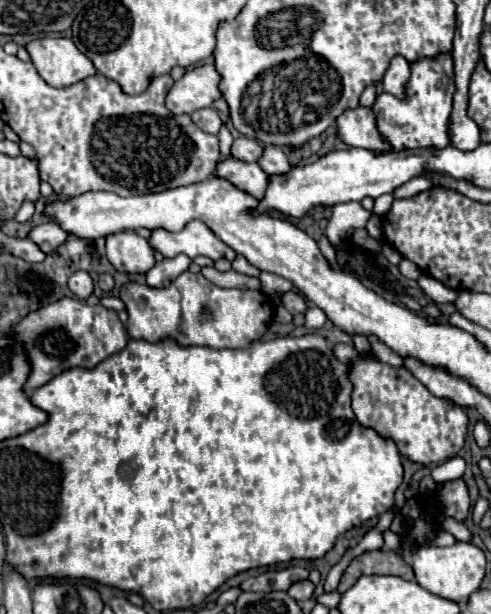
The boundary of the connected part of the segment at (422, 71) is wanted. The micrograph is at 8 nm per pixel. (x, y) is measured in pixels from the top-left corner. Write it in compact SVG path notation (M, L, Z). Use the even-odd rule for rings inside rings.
M440 54L438 58L422 58L412 66L412 78L408 80L406 98L400 100L392 94L378 94L372 106L376 114L378 134L390 144L388 150L382 152L402 152L414 148L446 148L450 144L448 138L448 118L452 112L452 96L454 96L454 64L450 54Z

